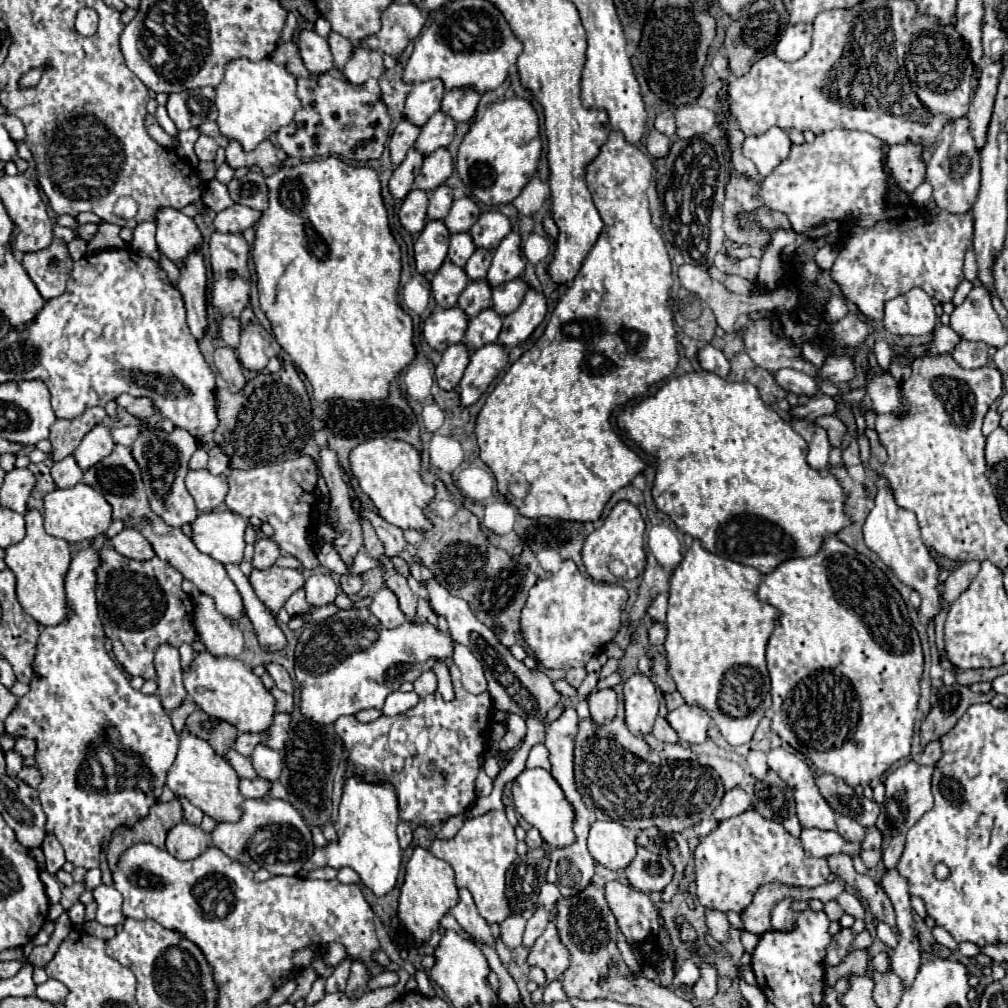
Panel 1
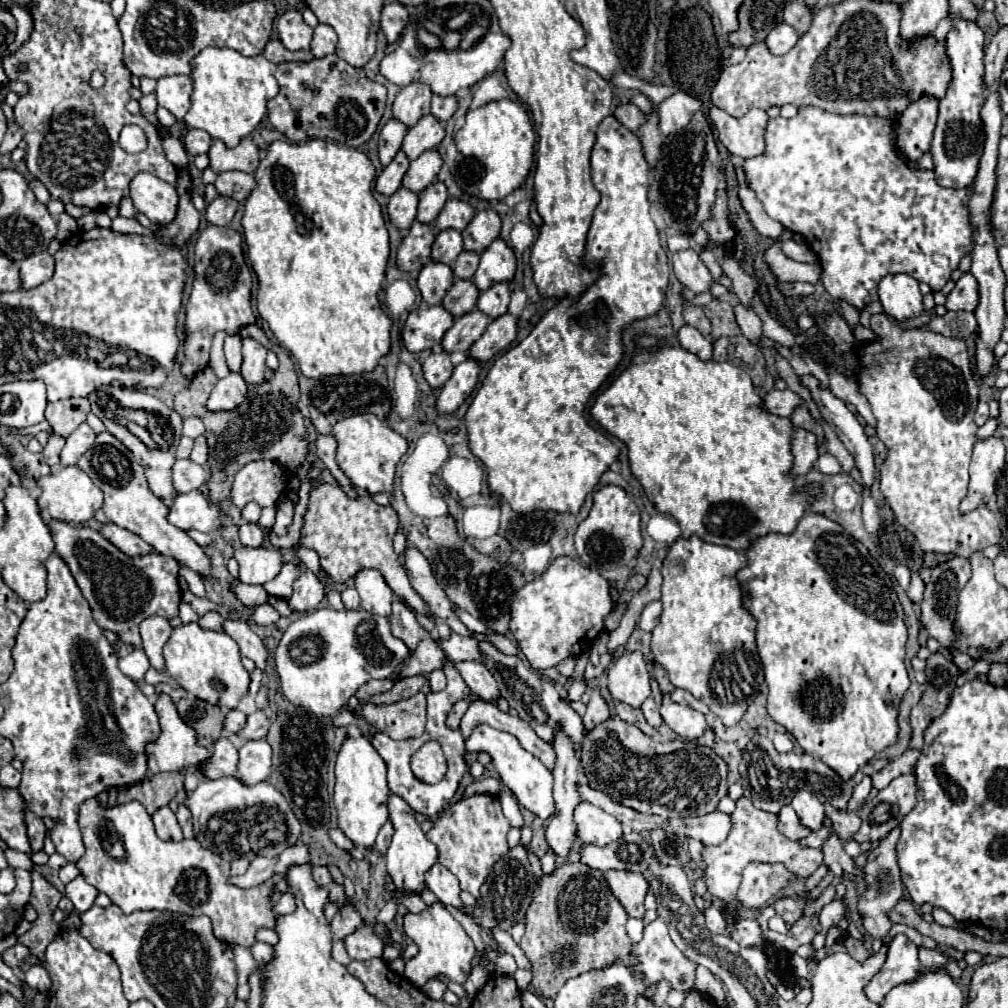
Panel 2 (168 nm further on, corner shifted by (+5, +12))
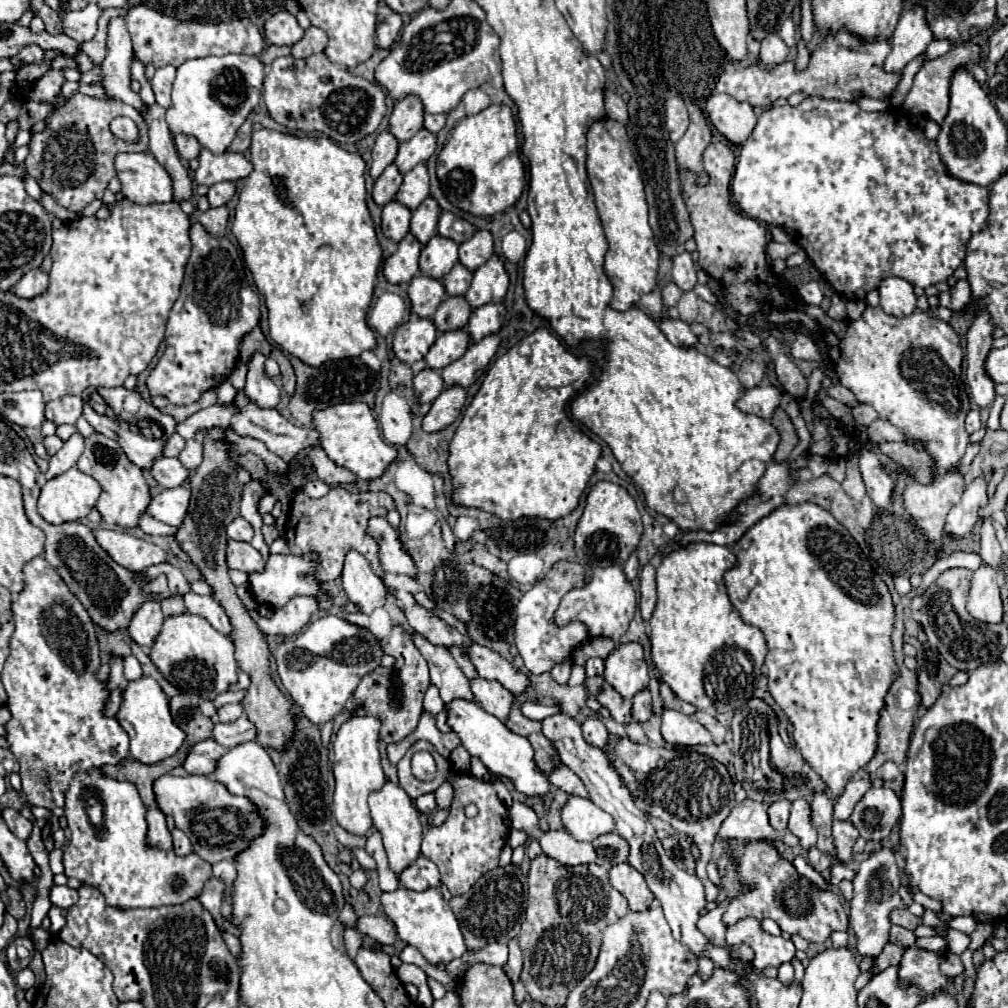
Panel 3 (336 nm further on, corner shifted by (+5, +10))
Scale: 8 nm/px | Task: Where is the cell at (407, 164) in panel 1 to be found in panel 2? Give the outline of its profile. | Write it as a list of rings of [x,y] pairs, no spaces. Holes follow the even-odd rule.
[[[400,150],[400,152],[394,156],[394,160],[392,160],[392,162],[382,170],[382,174],[376,178],[376,186],[374,186],[376,192],[386,194],[386,196],[394,194],[394,192],[400,188],[402,178],[404,178],[408,166],[410,166],[410,160],[408,160],[406,154]]]

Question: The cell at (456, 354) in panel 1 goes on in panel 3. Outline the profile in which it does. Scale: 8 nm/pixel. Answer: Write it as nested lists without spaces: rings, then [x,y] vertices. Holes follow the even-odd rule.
[[[424,368],[414,376],[414,392],[420,404],[432,402],[444,390],[444,380],[438,370]]]

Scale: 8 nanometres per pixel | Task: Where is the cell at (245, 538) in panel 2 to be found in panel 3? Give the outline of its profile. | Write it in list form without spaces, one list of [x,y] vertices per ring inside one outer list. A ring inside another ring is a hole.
[[[242,516],[236,518],[234,522],[230,522],[228,528],[226,528],[226,532],[228,532],[228,538],[238,540],[238,542],[252,542],[252,536],[254,536],[252,526]]]

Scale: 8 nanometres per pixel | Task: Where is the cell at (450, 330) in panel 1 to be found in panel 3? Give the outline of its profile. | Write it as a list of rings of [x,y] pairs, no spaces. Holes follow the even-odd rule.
[[[412,314],[408,322],[396,328],[392,350],[396,358],[400,358],[406,364],[412,364],[428,354],[436,336],[438,330],[434,328],[434,322],[430,318],[418,318]]]

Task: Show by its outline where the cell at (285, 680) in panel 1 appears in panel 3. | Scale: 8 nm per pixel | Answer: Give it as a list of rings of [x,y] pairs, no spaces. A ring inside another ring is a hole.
[[[188,592],[184,596],[184,604],[186,604],[190,614],[206,618],[212,624],[212,628],[216,628],[224,636],[230,636],[230,632],[234,632],[234,628],[230,628],[230,618],[226,616],[224,608],[214,598],[210,598],[210,596],[198,596],[194,592]]]

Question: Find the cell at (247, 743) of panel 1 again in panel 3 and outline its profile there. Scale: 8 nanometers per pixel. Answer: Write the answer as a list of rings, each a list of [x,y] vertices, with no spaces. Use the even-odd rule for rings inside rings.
[[[226,704],[222,708],[218,708],[218,716],[220,722],[234,722],[238,720],[238,716],[242,716],[242,704]]]

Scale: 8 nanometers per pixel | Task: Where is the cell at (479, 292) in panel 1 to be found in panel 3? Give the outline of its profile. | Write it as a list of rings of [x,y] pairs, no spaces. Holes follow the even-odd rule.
[[[446,296],[434,314],[434,324],[440,332],[458,330],[468,324],[470,314],[472,306],[466,302],[464,296]]]

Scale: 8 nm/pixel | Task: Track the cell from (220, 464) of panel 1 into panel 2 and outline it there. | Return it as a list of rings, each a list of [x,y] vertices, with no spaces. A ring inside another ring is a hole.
[[[198,436],[194,440],[194,448],[192,448],[190,460],[196,462],[196,464],[206,464],[206,460],[208,460],[208,446],[206,446],[206,438],[204,436]]]

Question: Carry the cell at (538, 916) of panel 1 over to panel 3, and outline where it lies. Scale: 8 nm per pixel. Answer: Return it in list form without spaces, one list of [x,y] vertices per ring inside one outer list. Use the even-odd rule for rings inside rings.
[[[512,938],[508,946],[510,946],[510,958],[508,958],[508,964],[504,966],[504,972],[508,974],[508,978],[512,980],[512,984],[516,984],[518,978],[520,978],[520,972],[522,972],[524,956],[522,956],[522,950],[518,946],[518,938]]]

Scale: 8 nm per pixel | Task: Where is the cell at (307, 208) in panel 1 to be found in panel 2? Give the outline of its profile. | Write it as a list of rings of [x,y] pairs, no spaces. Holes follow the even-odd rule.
[[[320,138],[308,140],[304,144],[294,144],[294,142],[282,142],[276,140],[268,146],[266,158],[260,162],[254,178],[256,178],[256,188],[250,192],[246,198],[244,206],[244,216],[242,216],[242,230],[248,246],[248,260],[252,264],[252,270],[258,276],[258,312],[260,316],[268,322],[274,338],[282,348],[286,348],[292,356],[296,356],[300,370],[308,378],[320,378],[320,376],[334,376],[334,374],[362,374],[374,370],[378,360],[388,354],[390,350],[390,326],[392,320],[388,314],[380,308],[378,302],[378,290],[382,288],[384,282],[384,272],[390,256],[390,246],[388,246],[388,230],[382,218],[382,208],[372,196],[372,180],[376,176],[376,170],[372,162],[368,160],[366,154],[338,146],[336,142],[326,142]]]

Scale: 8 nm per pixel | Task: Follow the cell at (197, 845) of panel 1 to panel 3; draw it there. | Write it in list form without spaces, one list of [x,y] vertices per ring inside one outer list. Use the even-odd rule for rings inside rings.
[[[154,806],[154,808],[148,810],[146,820],[148,820],[148,840],[150,840],[150,844],[156,846],[156,848],[162,848],[162,850],[170,850],[172,848],[172,836],[170,836],[170,830],[166,826],[164,812],[158,806]]]

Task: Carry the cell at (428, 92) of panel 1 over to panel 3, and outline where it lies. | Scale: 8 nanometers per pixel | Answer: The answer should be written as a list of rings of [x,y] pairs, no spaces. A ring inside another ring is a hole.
[[[406,96],[394,104],[394,112],[390,116],[390,132],[400,140],[410,140],[418,130],[422,130],[424,108],[418,96]]]

